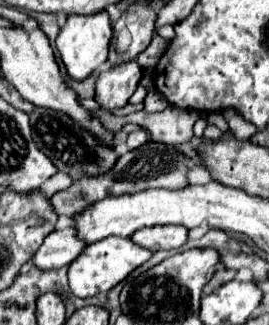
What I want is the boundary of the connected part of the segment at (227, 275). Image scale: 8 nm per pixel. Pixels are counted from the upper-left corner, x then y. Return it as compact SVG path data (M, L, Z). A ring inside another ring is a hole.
M218 266L218 270L216 270L214 276L210 278L210 282L204 286L204 294L210 294L210 292L214 292L216 288L220 288L222 284L234 280L234 276L236 276L234 270L228 270L228 268L224 268L224 266Z

